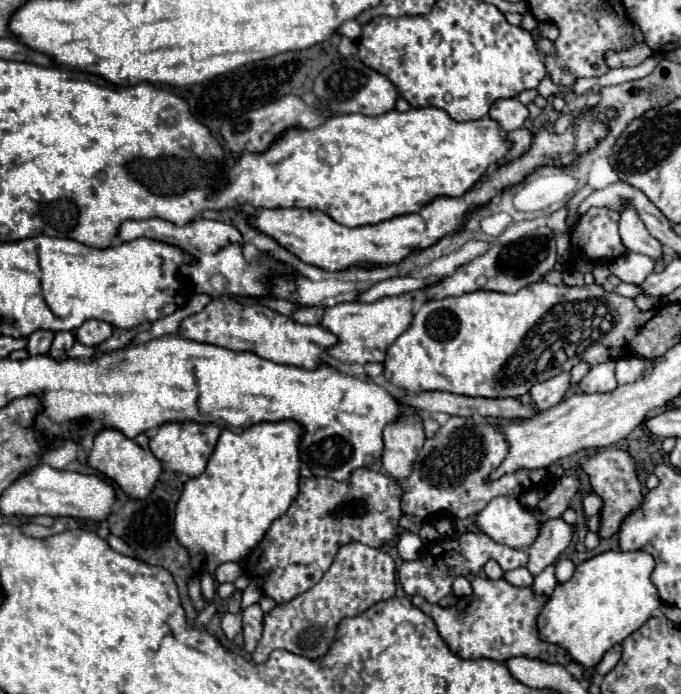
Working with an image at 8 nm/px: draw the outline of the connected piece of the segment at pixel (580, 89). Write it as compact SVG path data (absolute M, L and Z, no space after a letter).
M579 78L573 85L573 91L577 95L581 95L589 90L597 89L600 84L601 78Z

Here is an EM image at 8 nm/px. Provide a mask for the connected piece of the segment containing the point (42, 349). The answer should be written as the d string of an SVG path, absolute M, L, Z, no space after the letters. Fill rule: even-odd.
M38 330L34 334L30 334L28 338L28 344L26 344L26 350L30 356L38 356L38 354L46 354L50 344L52 344L52 336L54 332L50 330Z

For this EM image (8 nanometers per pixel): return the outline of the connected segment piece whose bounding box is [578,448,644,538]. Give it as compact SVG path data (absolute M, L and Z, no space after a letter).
M594 448L594 452L590 456L584 456L580 462L580 468L588 474L590 486L594 490L594 494L598 494L602 498L602 510L600 510L600 538L610 538L618 532L620 524L624 522L624 518L628 518L634 510L640 508L642 504L642 486L636 474L636 464L634 458L620 448Z

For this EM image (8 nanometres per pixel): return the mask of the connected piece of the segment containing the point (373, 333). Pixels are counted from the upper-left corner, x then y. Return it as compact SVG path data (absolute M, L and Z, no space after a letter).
M412 294L382 298L372 304L356 304L344 302L324 310L320 326L330 330L338 342L330 346L326 352L344 364L366 364L366 362L382 362L386 348L408 328L412 322Z

